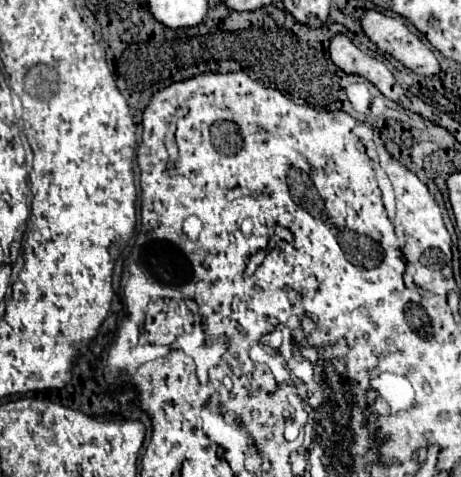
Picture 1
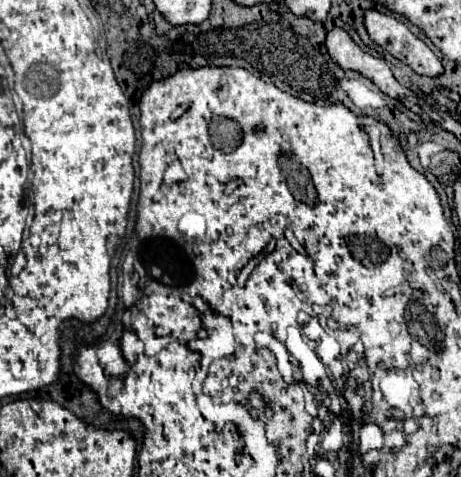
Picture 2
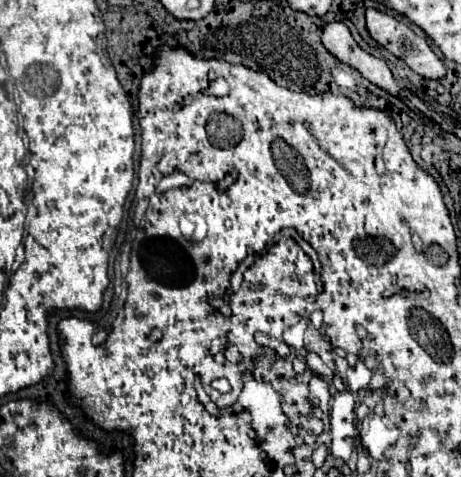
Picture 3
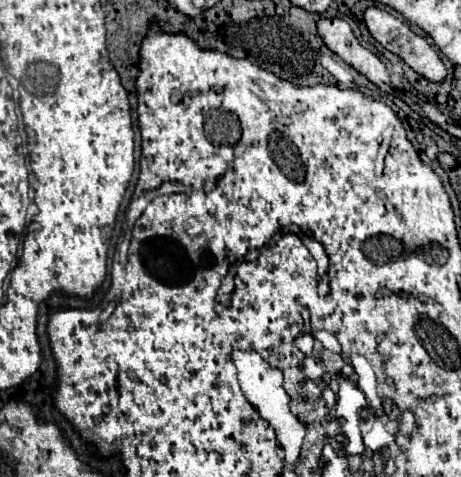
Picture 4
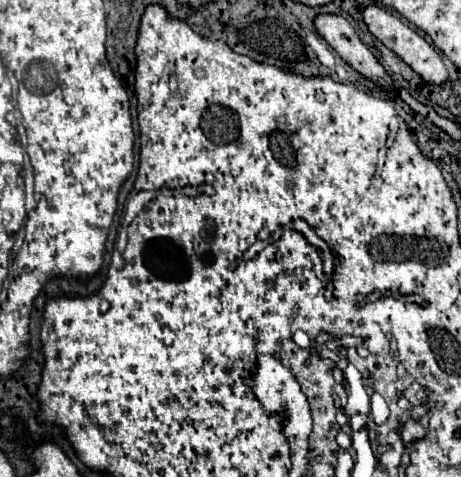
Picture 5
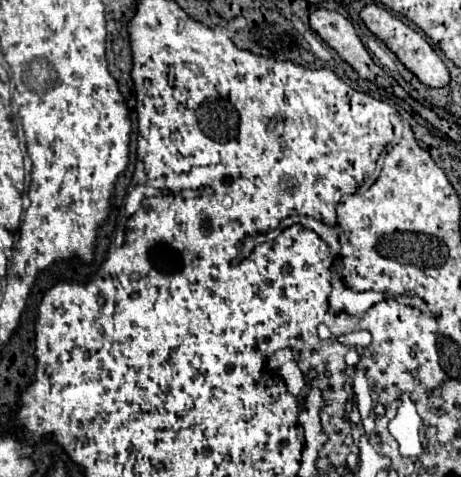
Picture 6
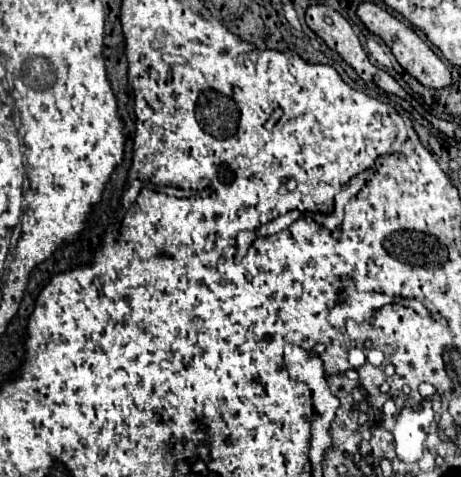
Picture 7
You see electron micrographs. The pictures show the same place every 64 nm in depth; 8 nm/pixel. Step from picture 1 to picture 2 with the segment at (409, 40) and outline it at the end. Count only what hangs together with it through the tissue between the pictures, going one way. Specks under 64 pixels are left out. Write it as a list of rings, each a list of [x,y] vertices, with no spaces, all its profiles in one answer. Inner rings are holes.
[[[366,10],[366,30],[372,42],[382,46],[394,58],[402,60],[416,74],[438,76],[442,74],[442,64],[436,54],[416,38],[404,22],[394,16],[382,14],[378,10]]]

